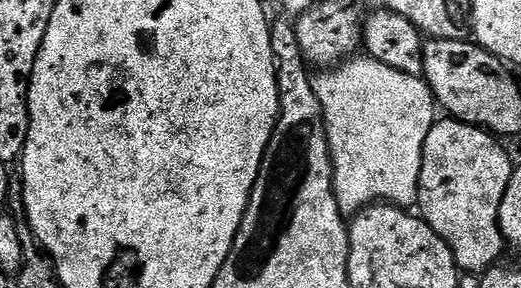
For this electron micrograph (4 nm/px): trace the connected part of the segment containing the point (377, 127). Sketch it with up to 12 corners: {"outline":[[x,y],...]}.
{"outline":[[356,55],[313,76],[336,198],[415,206],[423,77]]}

